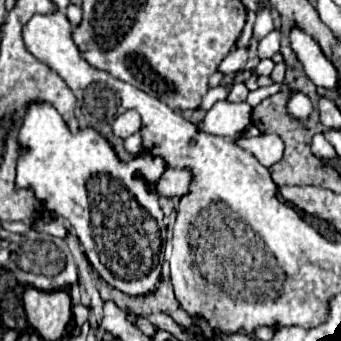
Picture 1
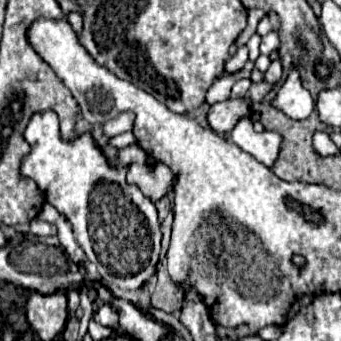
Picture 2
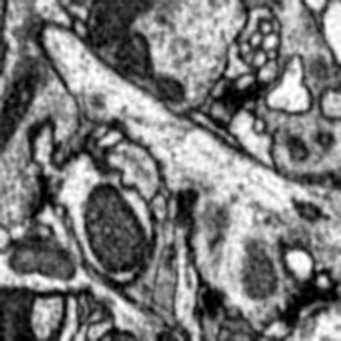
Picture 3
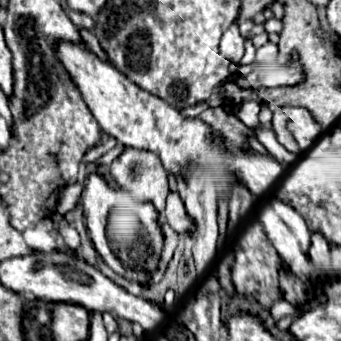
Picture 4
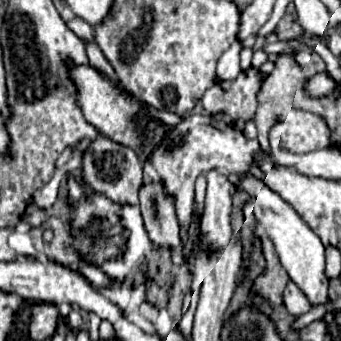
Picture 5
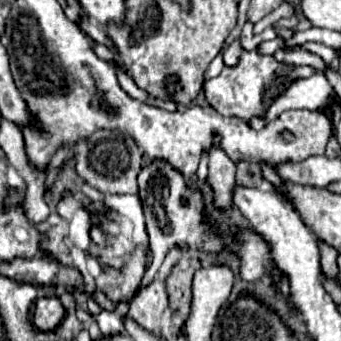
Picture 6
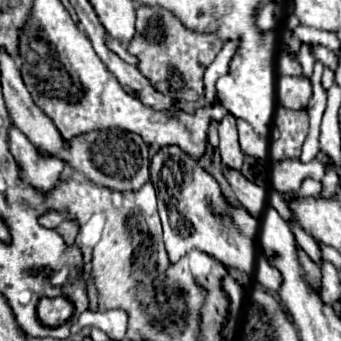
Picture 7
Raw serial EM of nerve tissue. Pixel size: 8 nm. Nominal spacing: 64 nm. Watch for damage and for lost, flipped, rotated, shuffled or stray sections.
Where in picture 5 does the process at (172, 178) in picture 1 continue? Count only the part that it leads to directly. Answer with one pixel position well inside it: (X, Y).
(109, 169)

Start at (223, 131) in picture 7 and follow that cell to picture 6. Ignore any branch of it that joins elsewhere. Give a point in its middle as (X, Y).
(222, 171)

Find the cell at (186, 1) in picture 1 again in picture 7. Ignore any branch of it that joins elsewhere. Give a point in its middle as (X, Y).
(170, 57)

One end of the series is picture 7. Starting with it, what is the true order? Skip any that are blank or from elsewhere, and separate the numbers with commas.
7, 6, 5, 4, 3, 2, 1

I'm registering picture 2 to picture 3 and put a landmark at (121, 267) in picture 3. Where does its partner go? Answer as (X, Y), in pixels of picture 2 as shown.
(121, 267)

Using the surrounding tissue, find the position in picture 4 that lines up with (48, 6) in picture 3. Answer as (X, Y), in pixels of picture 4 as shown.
(48, 13)

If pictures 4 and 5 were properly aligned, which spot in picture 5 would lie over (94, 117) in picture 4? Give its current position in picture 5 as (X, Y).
(76, 113)

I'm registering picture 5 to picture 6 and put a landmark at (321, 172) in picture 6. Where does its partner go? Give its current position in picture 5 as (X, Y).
(325, 165)

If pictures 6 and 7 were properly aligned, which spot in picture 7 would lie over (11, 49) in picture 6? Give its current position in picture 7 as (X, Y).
(21, 51)

